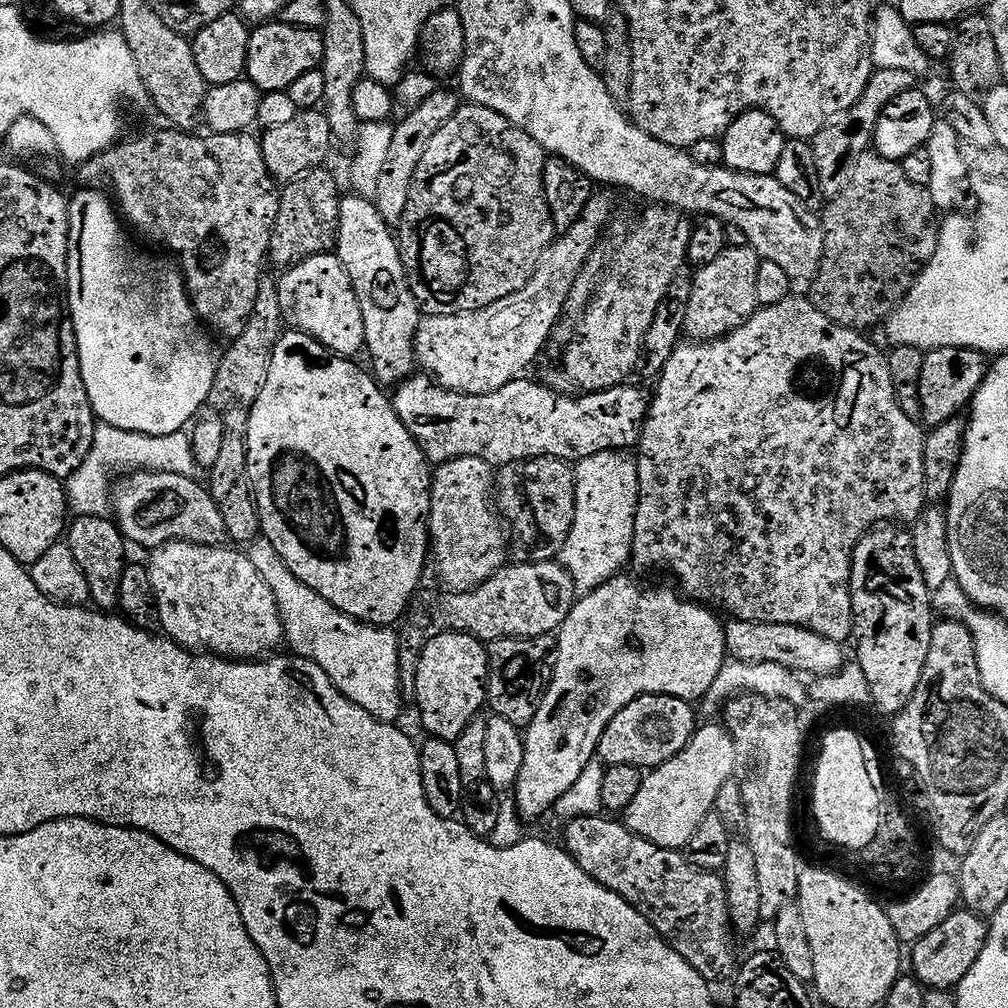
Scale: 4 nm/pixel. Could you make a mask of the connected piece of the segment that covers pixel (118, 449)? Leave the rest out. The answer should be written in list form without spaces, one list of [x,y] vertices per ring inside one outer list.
[[[97,423],[90,454],[86,454],[82,466],[78,466],[78,470],[66,480],[69,509],[77,517],[108,516],[114,504],[114,481],[121,474],[137,470],[195,477],[198,469],[191,435],[182,431],[165,436],[151,436]]]

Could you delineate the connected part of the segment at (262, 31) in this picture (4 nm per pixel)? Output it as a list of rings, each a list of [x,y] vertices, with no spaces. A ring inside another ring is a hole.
[[[264,22],[251,29],[248,37],[247,79],[261,93],[287,92],[302,74],[317,71],[324,63],[324,37],[310,28],[295,28],[279,22]]]

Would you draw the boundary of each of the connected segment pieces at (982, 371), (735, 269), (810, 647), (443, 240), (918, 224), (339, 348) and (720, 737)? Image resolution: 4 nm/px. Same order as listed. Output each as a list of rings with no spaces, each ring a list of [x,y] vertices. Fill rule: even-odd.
[[[936,348],[923,358],[925,360],[920,364],[920,408],[924,411],[923,423],[935,426],[946,422],[952,416],[961,415],[971,405],[972,397],[980,388],[980,383],[984,381],[989,365],[986,363],[985,353],[975,352],[973,348]]]
[[[728,246],[714,262],[703,265],[695,273],[686,314],[686,332],[693,341],[720,340],[738,330],[758,310],[758,270],[760,256],[751,246]]]
[[[733,619],[724,630],[726,652],[733,660],[744,663],[777,663],[799,674],[809,672],[812,678],[833,676],[846,663],[844,652],[837,641],[822,638],[793,624],[755,624],[749,620]]]
[[[465,103],[434,134],[422,162],[418,162],[402,225],[406,235],[420,239],[420,264],[425,276],[415,294],[431,315],[482,310],[530,282],[540,259],[558,236],[544,193],[545,159],[544,147],[530,134],[480,104]]]
[[[874,150],[866,151],[858,158],[858,167],[852,171],[850,182],[827,201],[828,209],[822,212],[824,253],[820,257],[820,270],[811,281],[810,299],[814,307],[830,322],[843,328],[868,330],[885,323],[892,311],[904,300],[912,287],[913,277],[900,276],[928,263],[936,252],[940,237],[938,209],[927,187],[910,182],[901,165],[895,160],[882,158]]]
[[[311,256],[287,269],[281,276],[284,277],[280,285],[275,285],[274,291],[289,329],[305,332],[338,356],[356,358],[359,352],[361,355],[365,351],[366,326],[362,322],[362,306],[339,256]]]
[[[716,722],[697,727],[694,738],[682,754],[670,758],[660,768],[650,772],[650,782],[645,782],[626,813],[626,823],[642,838],[654,842],[659,848],[687,849],[694,830],[713,811],[724,783],[733,779],[736,771],[736,744],[727,728]]]

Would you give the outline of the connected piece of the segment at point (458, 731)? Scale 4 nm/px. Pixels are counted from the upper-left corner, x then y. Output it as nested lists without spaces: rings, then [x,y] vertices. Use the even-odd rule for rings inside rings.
[[[444,630],[441,633],[433,640],[431,637],[421,650],[414,696],[427,735],[455,742],[485,707],[488,698],[488,650],[467,632]]]

